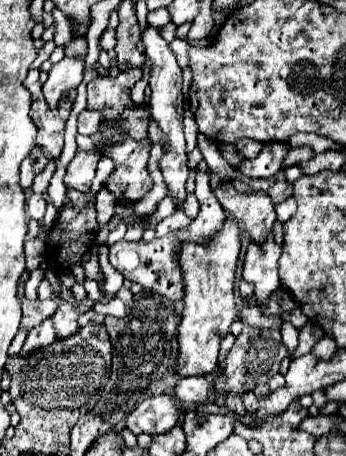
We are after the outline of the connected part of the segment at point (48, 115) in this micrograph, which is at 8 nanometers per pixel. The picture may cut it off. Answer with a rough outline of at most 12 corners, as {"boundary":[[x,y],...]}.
{"boundary":[[39,70],[24,81],[32,93],[30,117],[36,145],[20,167],[20,187],[56,159],[64,147],[64,125],[73,102],[50,111]]}

